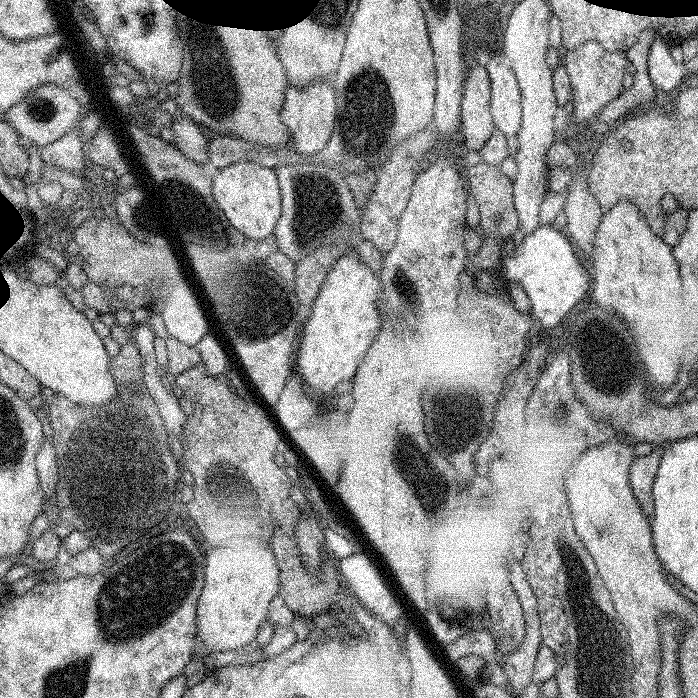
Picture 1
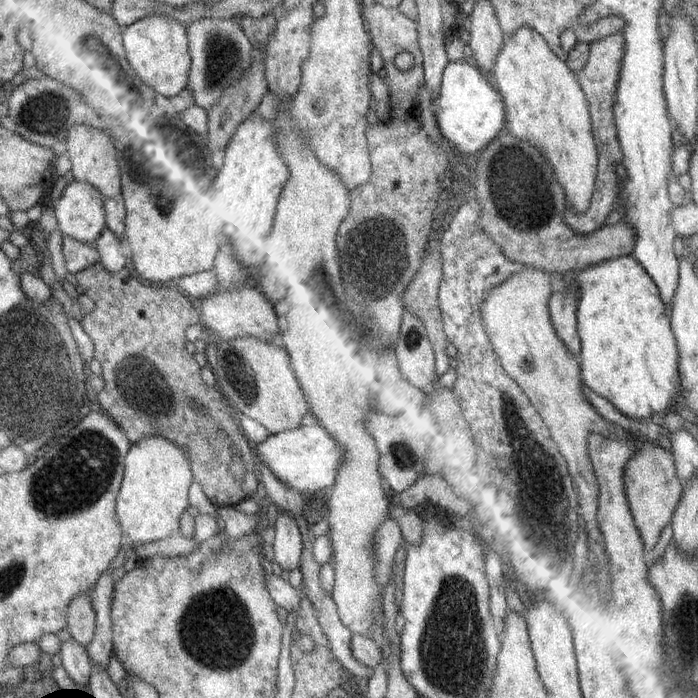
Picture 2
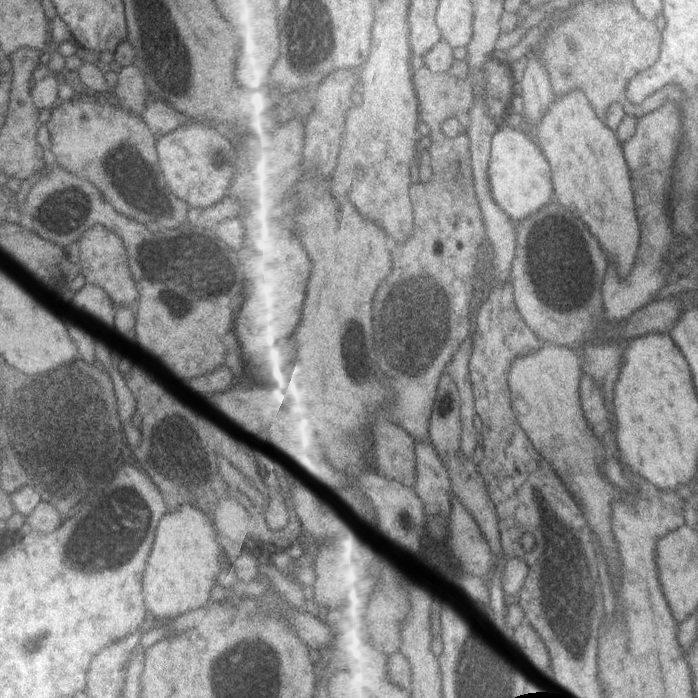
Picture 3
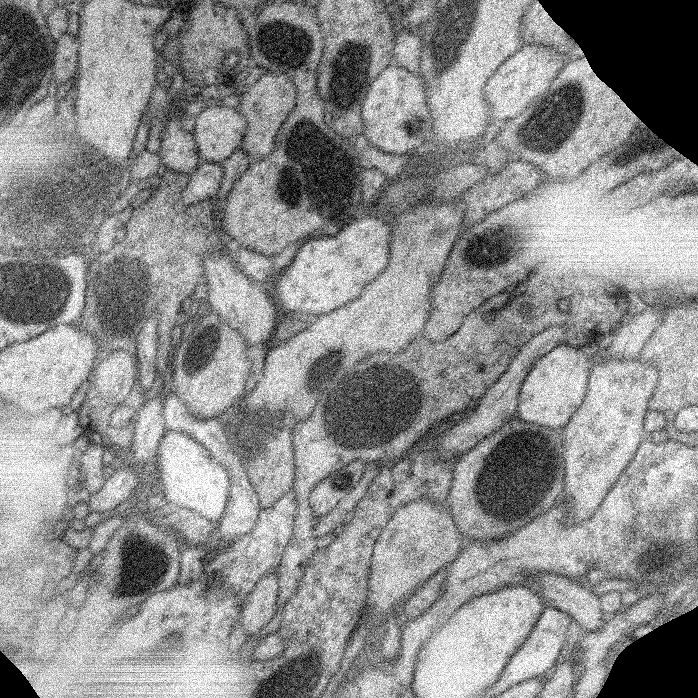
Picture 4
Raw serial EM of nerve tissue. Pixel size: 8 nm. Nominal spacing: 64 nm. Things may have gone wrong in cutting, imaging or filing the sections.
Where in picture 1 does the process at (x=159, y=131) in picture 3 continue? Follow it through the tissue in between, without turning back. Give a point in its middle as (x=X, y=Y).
(x=387, y=88)

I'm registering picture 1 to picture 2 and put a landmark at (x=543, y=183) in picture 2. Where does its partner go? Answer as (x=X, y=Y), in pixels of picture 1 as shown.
(x=628, y=351)

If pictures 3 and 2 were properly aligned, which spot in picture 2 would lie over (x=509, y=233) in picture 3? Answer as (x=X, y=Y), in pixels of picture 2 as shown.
(x=466, y=163)

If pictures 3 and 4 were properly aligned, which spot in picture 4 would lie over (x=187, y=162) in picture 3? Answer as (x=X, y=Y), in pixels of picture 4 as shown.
(x=393, y=104)

